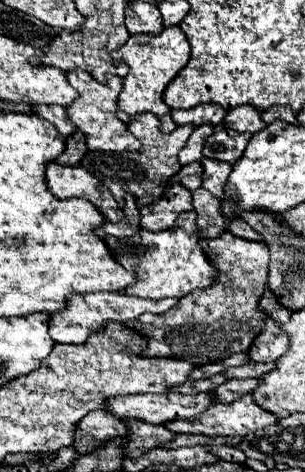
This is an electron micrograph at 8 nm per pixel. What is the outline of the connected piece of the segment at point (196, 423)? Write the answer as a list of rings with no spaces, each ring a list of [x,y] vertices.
[[[241,395],[233,403],[213,403],[201,415],[191,419],[175,419],[165,423],[173,433],[201,433],[207,437],[245,437],[249,431],[257,431],[269,423],[275,423],[277,417],[261,411],[253,403],[251,395]]]

